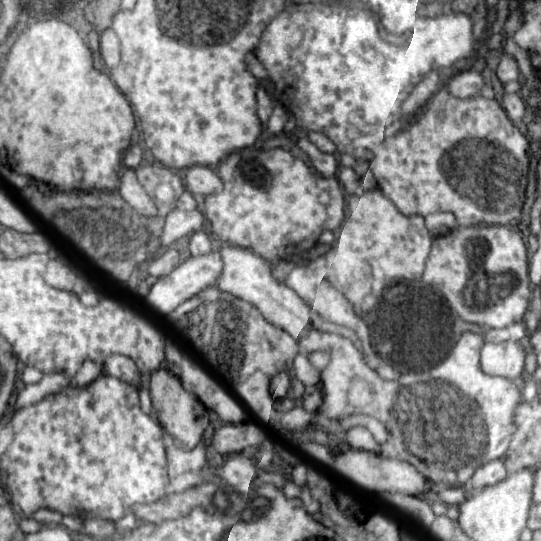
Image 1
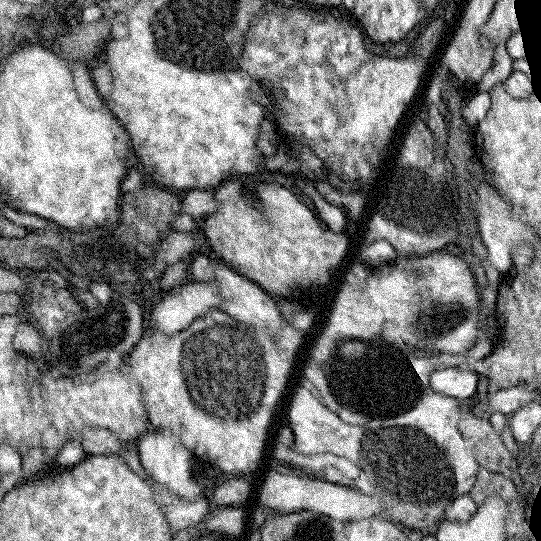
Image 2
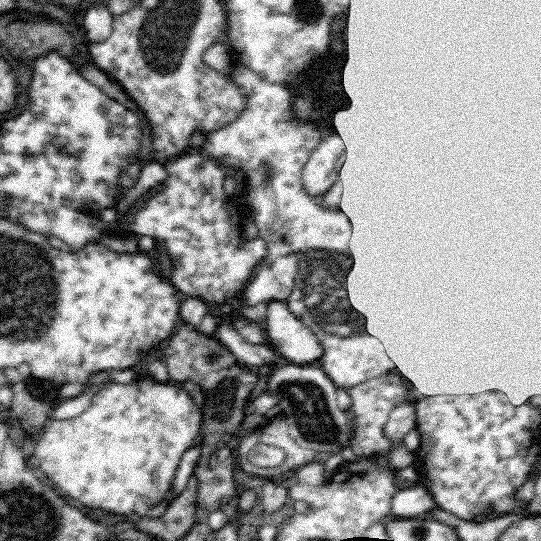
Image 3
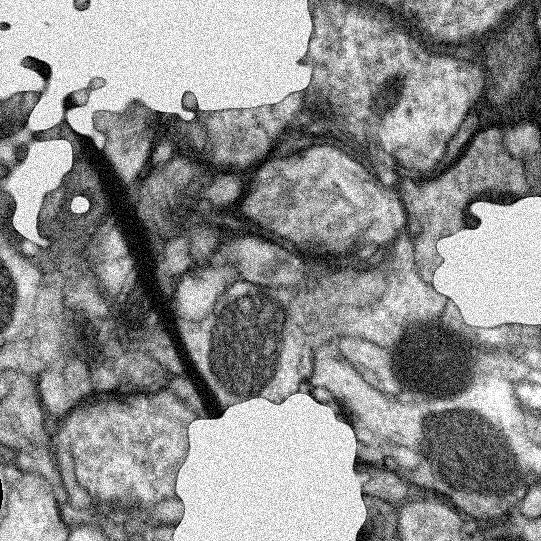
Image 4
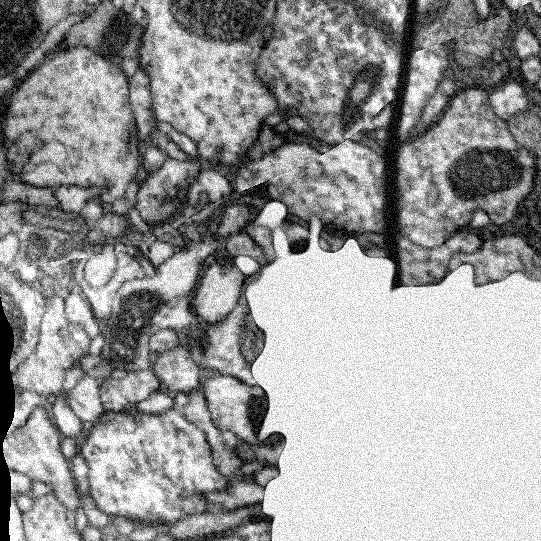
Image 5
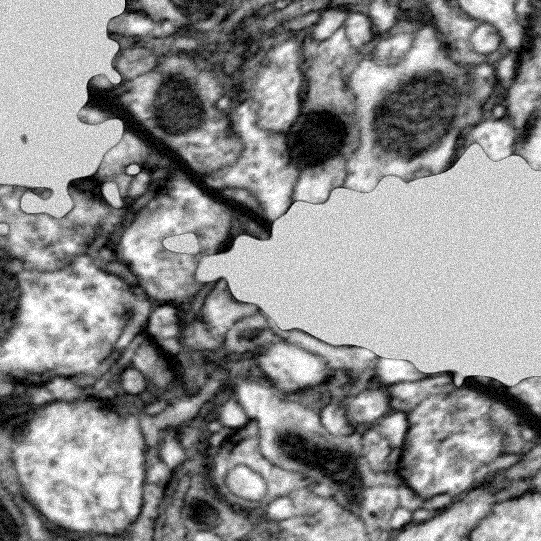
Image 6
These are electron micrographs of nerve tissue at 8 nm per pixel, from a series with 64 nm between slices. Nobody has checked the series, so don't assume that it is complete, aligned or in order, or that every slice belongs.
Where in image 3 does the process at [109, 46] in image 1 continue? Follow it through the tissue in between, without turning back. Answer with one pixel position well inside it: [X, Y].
[67, 391]

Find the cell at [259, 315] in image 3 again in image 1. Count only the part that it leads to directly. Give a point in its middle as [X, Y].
[199, 243]

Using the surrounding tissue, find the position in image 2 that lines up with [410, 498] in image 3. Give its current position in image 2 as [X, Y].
[11, 459]

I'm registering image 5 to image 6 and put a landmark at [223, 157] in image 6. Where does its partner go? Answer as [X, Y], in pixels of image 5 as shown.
[419, 227]

